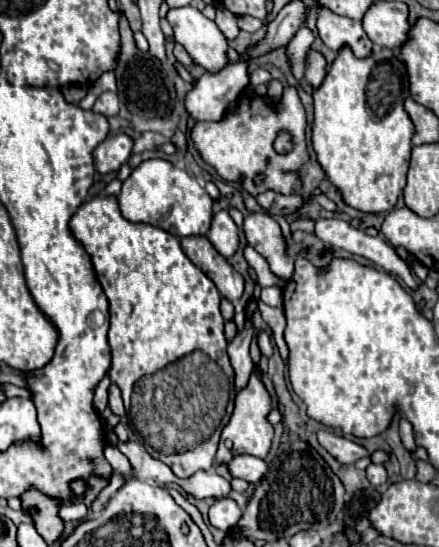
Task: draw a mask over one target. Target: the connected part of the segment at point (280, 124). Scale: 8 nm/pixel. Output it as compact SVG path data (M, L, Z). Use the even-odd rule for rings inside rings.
M285 85L283 95L279 103L269 103L265 97L255 95L249 89L243 89L239 99L235 101L233 111L227 111L221 121L205 121L195 123L189 131L191 143L201 155L201 159L211 165L223 181L235 181L247 191L251 197L257 197L259 193L271 189L275 193L291 195L301 189L301 167L309 161L307 143L305 143L305 109L297 95L295 87ZM281 129L289 129L295 135L295 151L281 157L273 151L275 135ZM265 171L265 181L261 185L253 183L253 177L257 173Z

